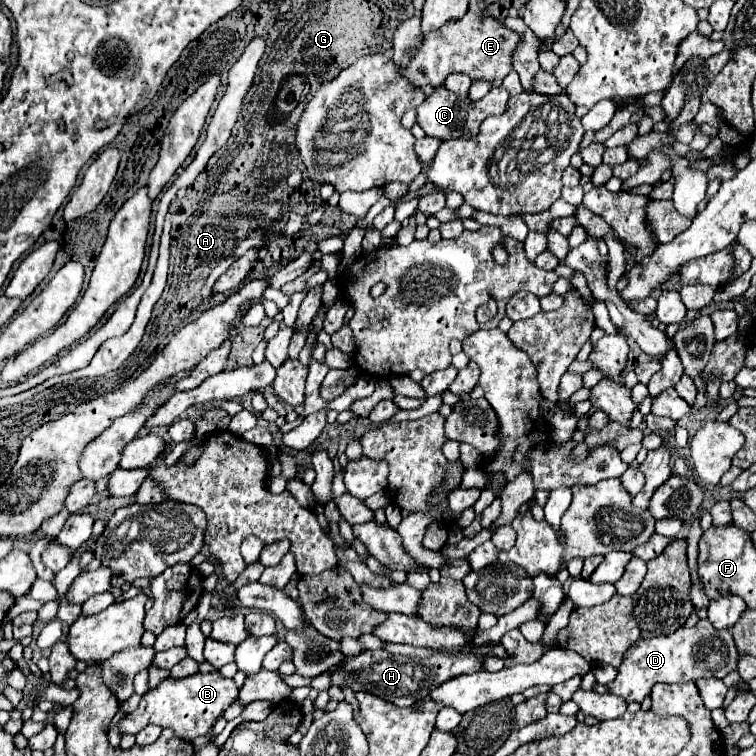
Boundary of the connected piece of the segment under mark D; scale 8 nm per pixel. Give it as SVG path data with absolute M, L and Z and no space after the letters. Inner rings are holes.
M704 618L692 628L678 628L676 632L660 638L640 640L630 646L624 654L624 660L618 668L618 676L606 684L610 694L624 698L626 702L642 702L646 694L650 694L656 682L688 682L698 678L724 678L730 670L736 670L738 652L730 634L726 630L714 630L712 624Z

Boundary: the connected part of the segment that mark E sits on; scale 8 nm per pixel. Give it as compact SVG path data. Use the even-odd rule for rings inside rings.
M466 12L458 20L448 20L440 30L422 36L420 44L410 52L410 62L406 68L398 68L398 74L406 78L412 86L444 86L448 74L460 72L472 80L504 80L512 70L512 52L518 44L518 34L508 30L502 22L492 16L482 16Z

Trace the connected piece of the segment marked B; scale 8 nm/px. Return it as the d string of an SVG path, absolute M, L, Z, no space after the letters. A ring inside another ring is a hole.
M198 672L186 678L164 678L156 688L148 690L142 696L140 706L132 714L124 716L118 722L118 730L120 734L138 734L148 724L158 724L162 728L174 730L178 738L192 742L196 736L202 736L212 728L218 716L222 716L222 712L236 700L236 696L238 688L234 680L224 678L220 672L212 674Z

